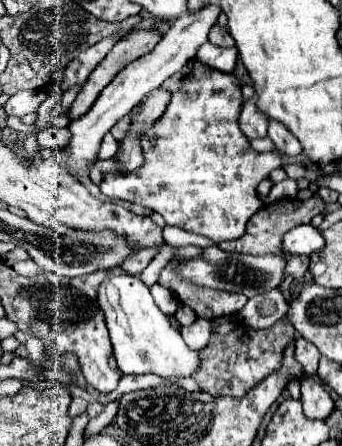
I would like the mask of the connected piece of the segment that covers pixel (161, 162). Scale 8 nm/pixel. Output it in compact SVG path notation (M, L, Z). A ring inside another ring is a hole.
M192 59L184 65L182 71L166 79L162 87L172 93L172 101L162 119L142 137L146 157L144 165L126 176L117 176L117 173L112 172L103 173L99 186L101 193L110 199L124 199L148 207L160 213L166 225L176 225L184 231L204 235L216 245L242 237L246 231L246 221L262 207L256 197L258 185L270 177L270 171L282 167L280 151L258 153L242 135L238 127L242 93L236 75L216 71Z

